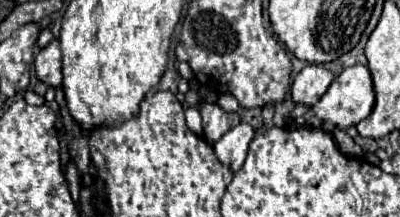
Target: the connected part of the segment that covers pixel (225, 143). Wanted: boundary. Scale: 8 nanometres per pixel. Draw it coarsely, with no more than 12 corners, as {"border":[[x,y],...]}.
{"border":[[232,127],[214,151],[224,165],[238,171],[246,159],[254,129]]}

